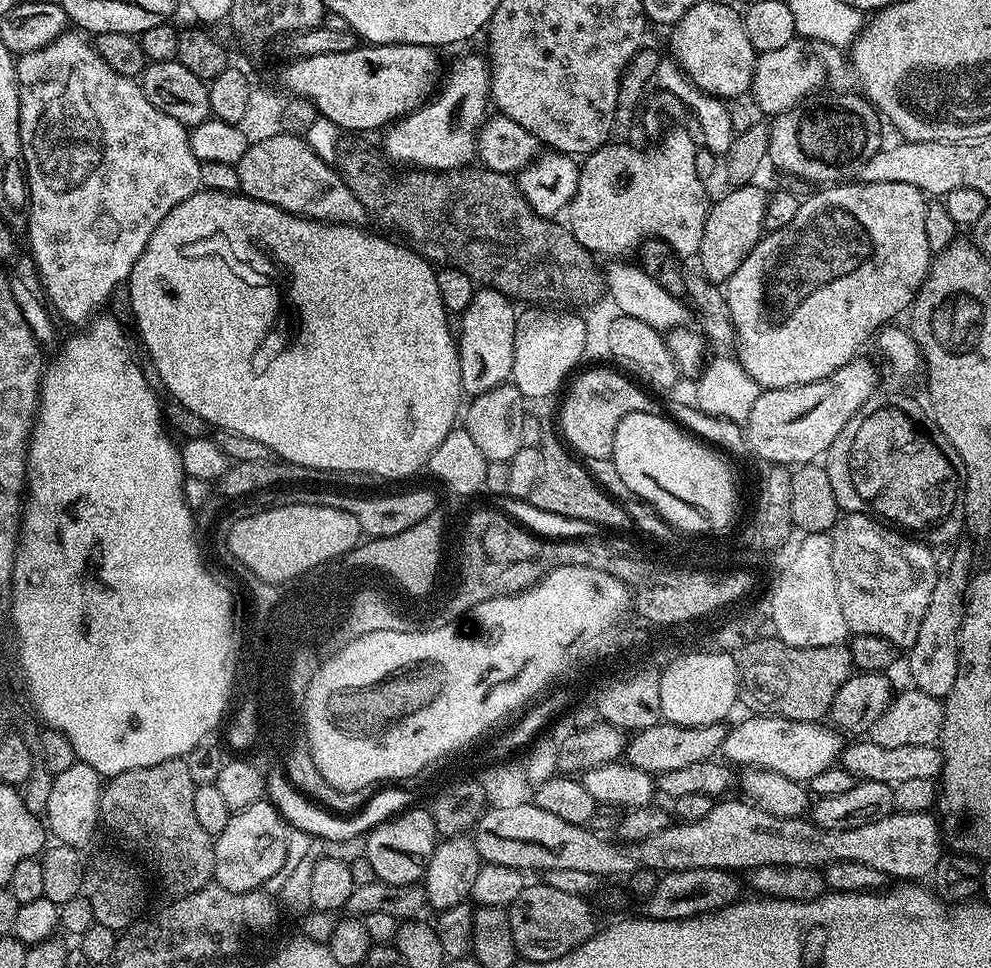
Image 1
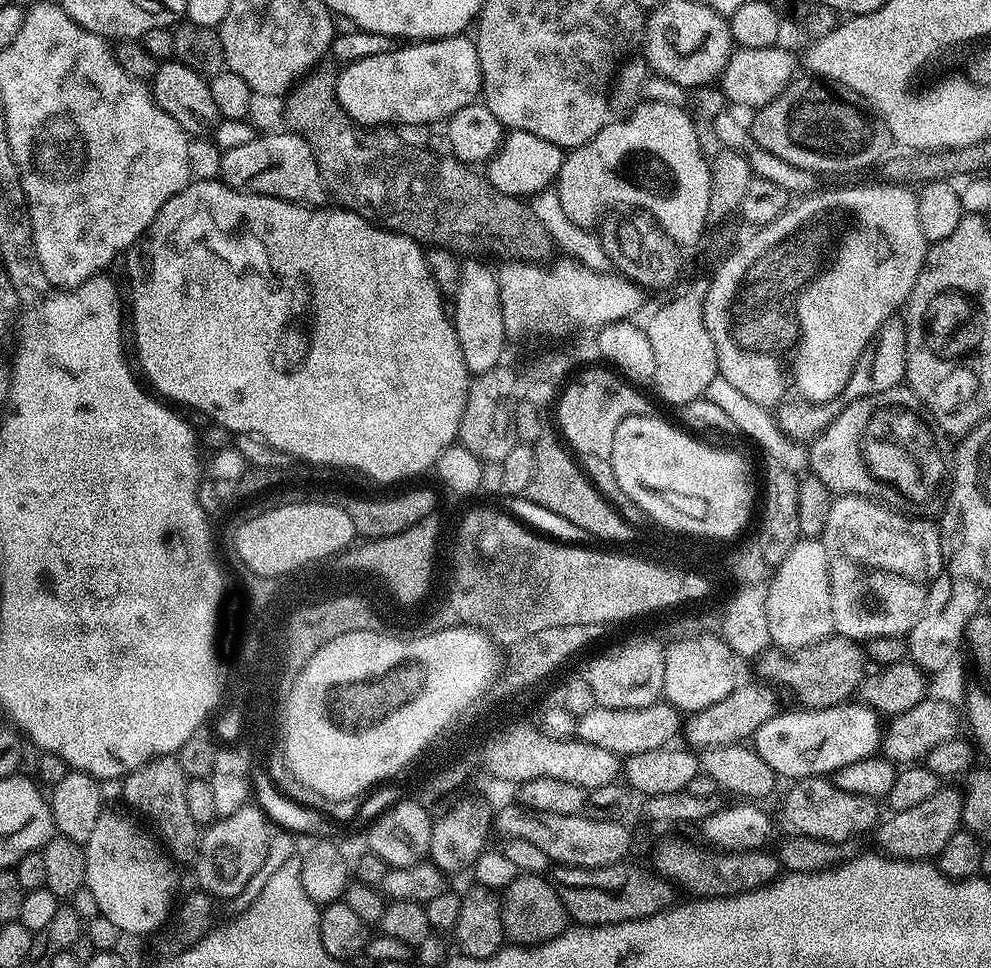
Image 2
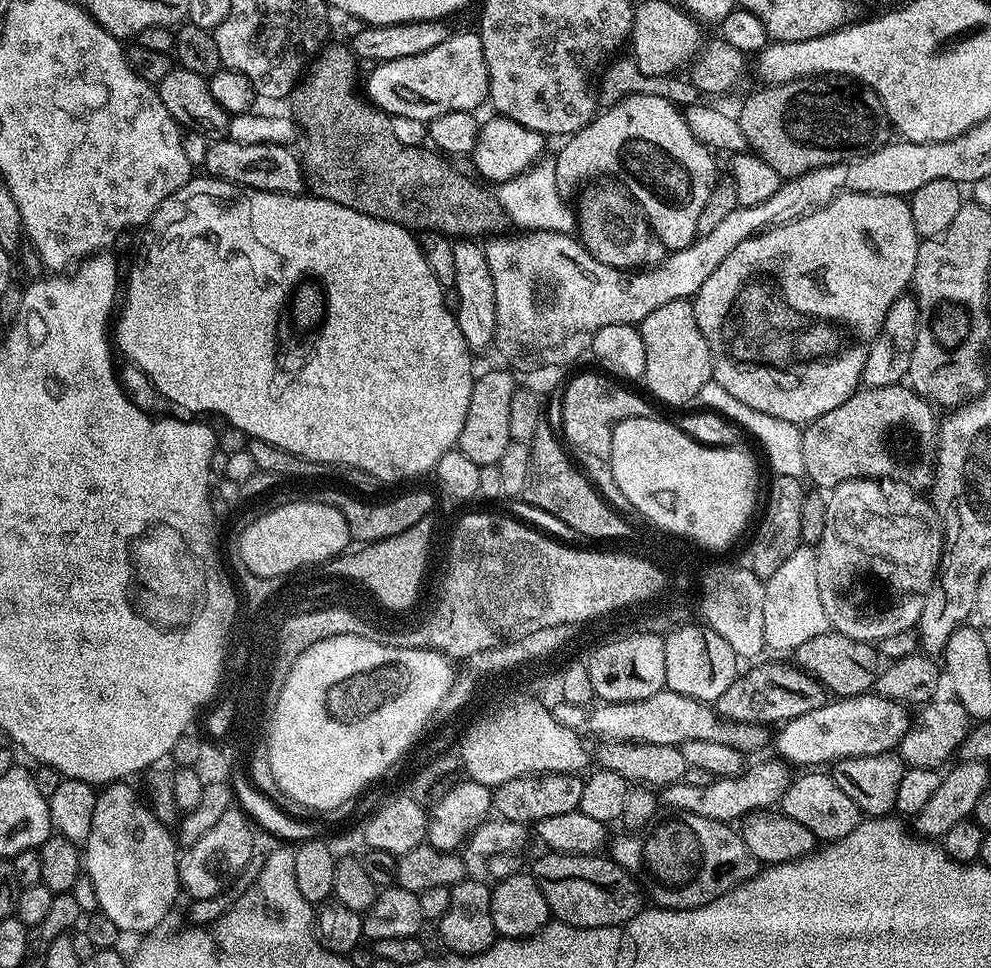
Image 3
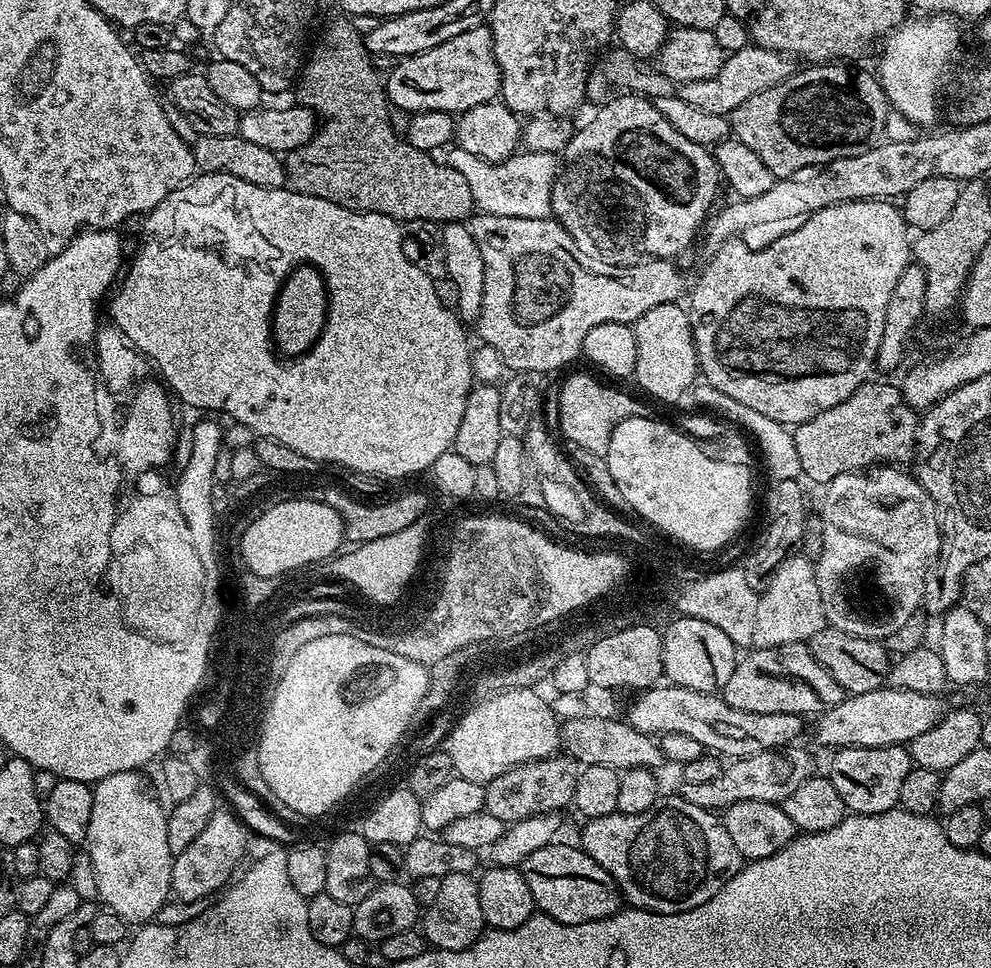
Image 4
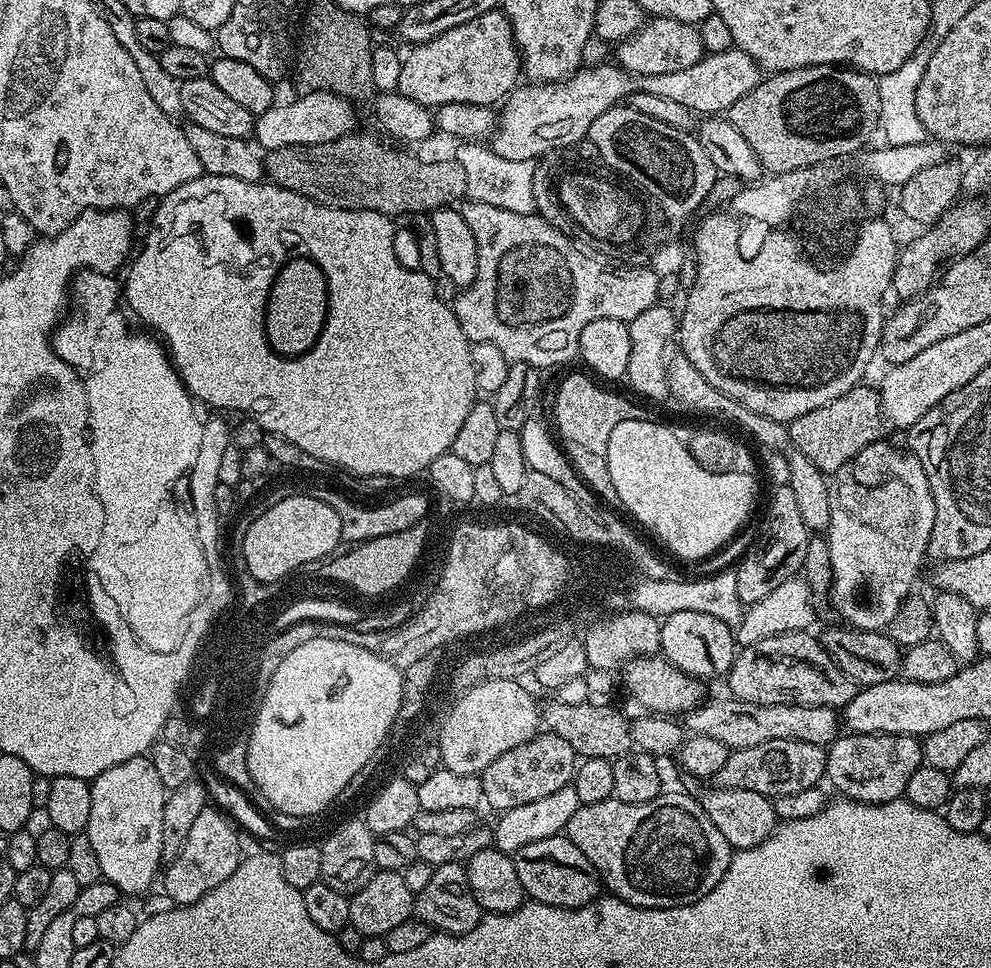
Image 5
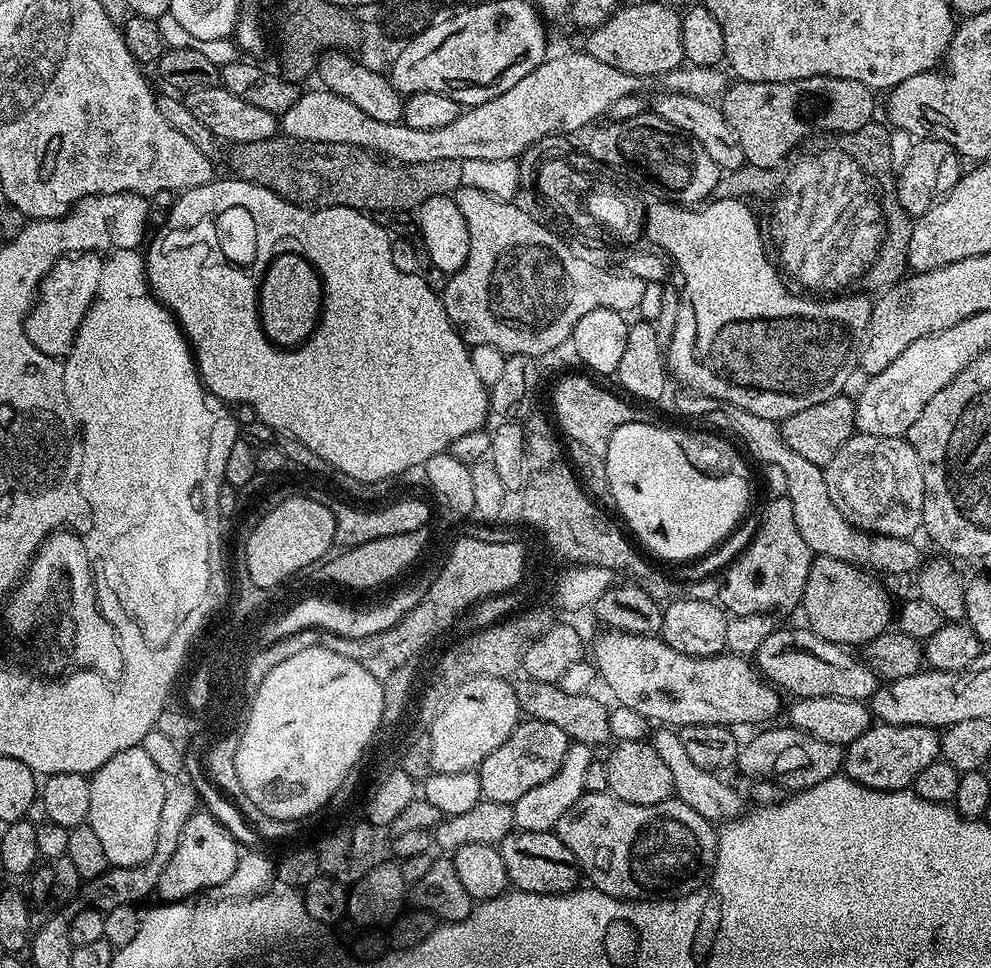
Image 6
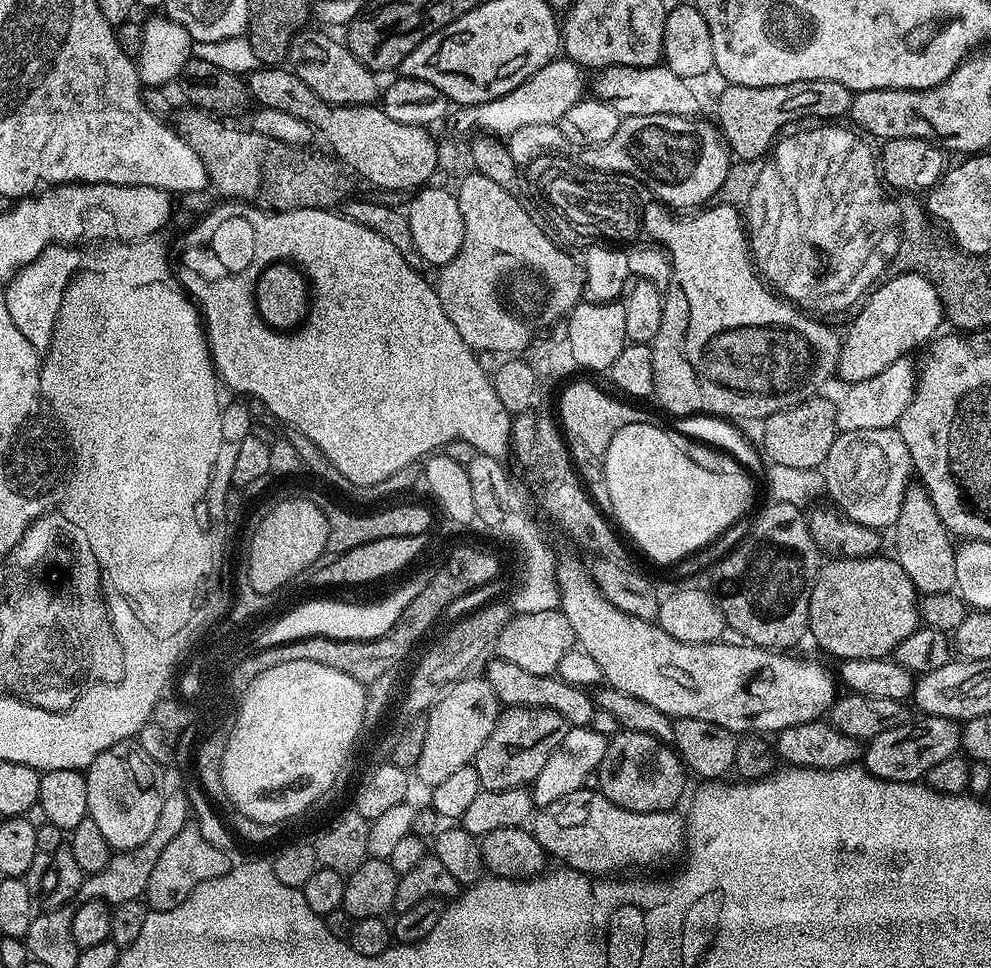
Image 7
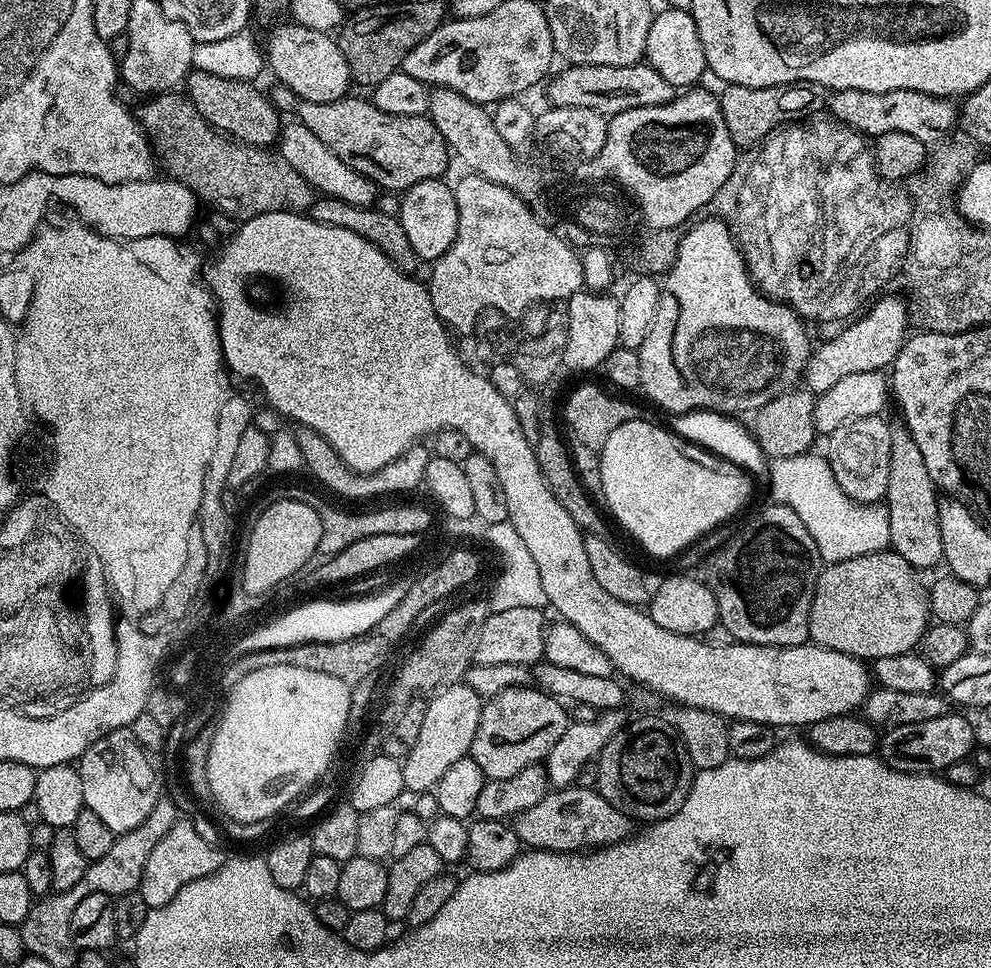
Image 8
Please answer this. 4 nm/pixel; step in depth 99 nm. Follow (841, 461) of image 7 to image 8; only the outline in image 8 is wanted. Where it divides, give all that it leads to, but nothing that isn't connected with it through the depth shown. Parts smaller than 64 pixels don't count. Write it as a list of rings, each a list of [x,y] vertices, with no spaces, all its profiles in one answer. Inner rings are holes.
[[[883,415],[854,418],[838,426],[838,430],[827,437],[826,459],[834,478],[846,495],[860,504],[874,504],[883,501],[888,495],[892,428],[884,419]]]

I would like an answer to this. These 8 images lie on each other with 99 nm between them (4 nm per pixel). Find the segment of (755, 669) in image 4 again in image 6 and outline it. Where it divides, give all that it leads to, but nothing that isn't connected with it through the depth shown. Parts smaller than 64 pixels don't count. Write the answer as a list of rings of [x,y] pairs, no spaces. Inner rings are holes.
[[[777,627],[775,632],[758,646],[754,657],[756,671],[773,688],[789,697],[825,696],[826,698],[850,698],[851,700],[871,701],[872,695],[880,689],[881,679],[875,670],[863,659],[851,656],[847,647],[826,642],[807,627]]]

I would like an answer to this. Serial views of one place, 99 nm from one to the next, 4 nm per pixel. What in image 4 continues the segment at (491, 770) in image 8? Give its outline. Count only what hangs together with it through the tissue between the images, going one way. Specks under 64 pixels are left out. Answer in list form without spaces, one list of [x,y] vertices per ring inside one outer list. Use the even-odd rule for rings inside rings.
[[[567,754],[527,760],[525,764],[506,770],[506,774],[498,774],[498,778],[484,785],[483,811],[494,814],[494,818],[502,818],[505,826],[522,818],[559,813],[559,808],[573,803],[581,771],[580,761],[573,760]]]

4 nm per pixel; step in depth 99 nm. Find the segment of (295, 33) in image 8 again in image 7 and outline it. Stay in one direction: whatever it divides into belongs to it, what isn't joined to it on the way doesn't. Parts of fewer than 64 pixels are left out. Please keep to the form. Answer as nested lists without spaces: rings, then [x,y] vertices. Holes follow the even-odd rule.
[[[301,31],[292,39],[287,59],[293,72],[298,74],[328,104],[372,104],[381,95],[381,85],[376,85],[377,73],[367,68],[341,41],[324,32]]]

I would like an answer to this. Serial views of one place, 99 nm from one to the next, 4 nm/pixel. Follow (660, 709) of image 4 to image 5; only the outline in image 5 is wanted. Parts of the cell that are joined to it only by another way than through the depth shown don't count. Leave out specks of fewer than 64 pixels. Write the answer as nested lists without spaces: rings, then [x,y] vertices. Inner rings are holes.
[[[735,698],[728,700],[705,699],[703,704],[692,709],[683,717],[682,724],[693,736],[718,738],[729,750],[746,746],[762,746],[762,742],[775,740],[793,740],[794,742],[810,742],[827,746],[836,741],[838,729],[838,712],[826,706],[798,706],[797,704],[775,704],[762,706],[742,702]]]

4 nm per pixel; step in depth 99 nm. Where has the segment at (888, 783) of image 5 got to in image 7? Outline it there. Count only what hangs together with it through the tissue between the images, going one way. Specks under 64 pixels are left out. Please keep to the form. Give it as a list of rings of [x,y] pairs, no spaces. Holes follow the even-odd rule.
[[[917,715],[909,718],[894,730],[882,730],[873,740],[867,741],[862,752],[862,767],[872,776],[890,782],[920,782],[937,762],[957,755],[961,751],[961,725],[950,718]]]

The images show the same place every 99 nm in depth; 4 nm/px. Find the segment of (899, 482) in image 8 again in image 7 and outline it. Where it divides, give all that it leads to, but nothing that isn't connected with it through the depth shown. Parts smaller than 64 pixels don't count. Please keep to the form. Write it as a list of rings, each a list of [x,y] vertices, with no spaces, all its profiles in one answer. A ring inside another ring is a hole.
[[[910,486],[904,496],[902,510],[894,525],[896,532],[896,552],[894,558],[906,570],[910,582],[917,593],[929,596],[951,592],[956,587],[954,578],[954,558],[957,545],[951,532],[946,530],[934,502],[930,502],[928,491],[922,486]]]

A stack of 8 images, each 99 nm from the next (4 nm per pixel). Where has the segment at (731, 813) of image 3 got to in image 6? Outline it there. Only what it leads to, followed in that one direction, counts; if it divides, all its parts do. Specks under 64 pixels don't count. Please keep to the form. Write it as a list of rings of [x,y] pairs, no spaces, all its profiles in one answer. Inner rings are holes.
[[[776,726],[757,731],[760,733],[750,737],[748,745],[739,749],[738,768],[748,778],[775,780],[785,790],[803,790],[818,786],[818,782],[826,782],[826,778],[837,775],[843,769],[844,748],[841,745],[822,742],[822,738],[814,738],[814,734],[806,734],[791,726],[772,727]]]

